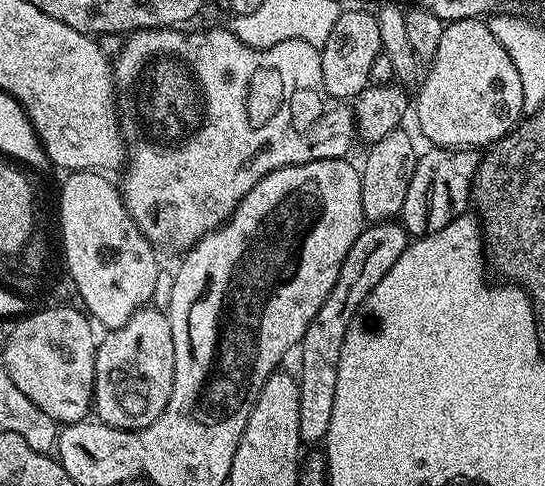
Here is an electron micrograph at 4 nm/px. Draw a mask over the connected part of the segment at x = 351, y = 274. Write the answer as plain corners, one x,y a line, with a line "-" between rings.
371,222
359,233
357,242
349,246
349,254
345,254
345,262
341,262
341,270
337,274
337,282
333,290
325,298
321,310
309,322
309,326
303,335
301,351
303,351
303,373
298,373
299,381
299,439
304,443
315,440
322,441
327,434
329,419
332,418
333,398
336,397
337,370
339,369
339,359
341,350
345,342
347,328
356,319
357,313
366,305
367,296
393,270
393,262
401,258
401,254
406,250
409,237
402,223
399,222

